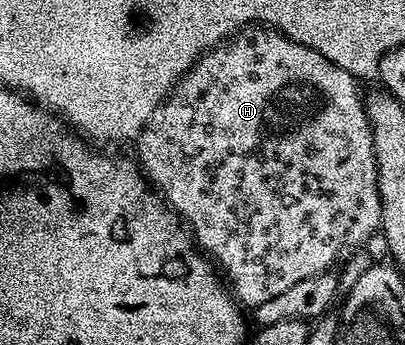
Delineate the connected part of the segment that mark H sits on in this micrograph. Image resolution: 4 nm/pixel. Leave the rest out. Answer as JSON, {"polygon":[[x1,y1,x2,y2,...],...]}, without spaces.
{"polygon":[[253,24,237,30,231,38,225,38,220,45,207,50,172,87,163,106,152,115,139,138,135,139,135,157,145,179,155,187,159,197,183,219,203,253,214,259,241,307,255,308,302,280,327,275,331,271,328,269,343,256,344,250,362,245,372,233,380,230,382,204,378,192,376,157,373,154,372,126,368,123,364,98,356,86,359,86,358,79,353,74,346,72,346,68,338,68,338,64,326,60,326,56,322,56,314,48,306,48,290,40,271,26]]}

